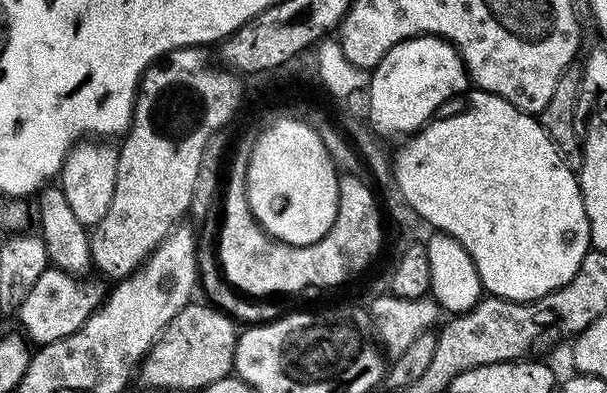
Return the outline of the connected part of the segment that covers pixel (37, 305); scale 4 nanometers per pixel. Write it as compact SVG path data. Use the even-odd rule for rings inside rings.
M55 267L48 268L40 279L36 279L32 291L28 291L28 299L19 307L16 320L22 324L21 332L35 346L42 346L52 343L54 340L64 339L72 335L78 328L94 314L95 309L104 300L103 282L86 281L79 279L71 273Z

